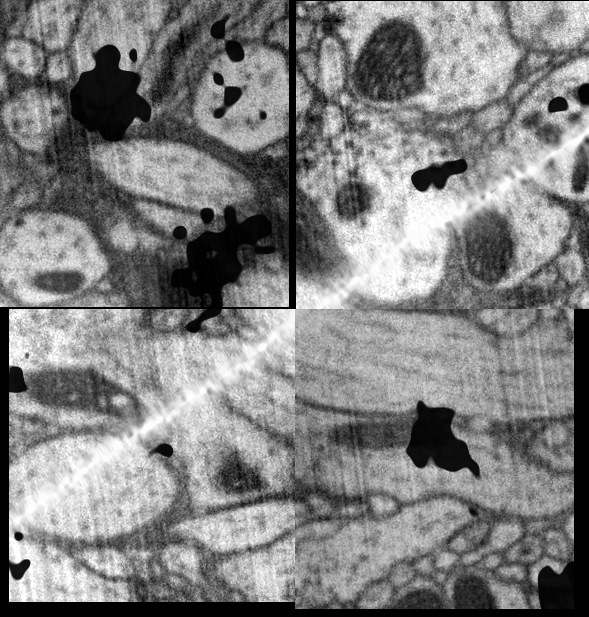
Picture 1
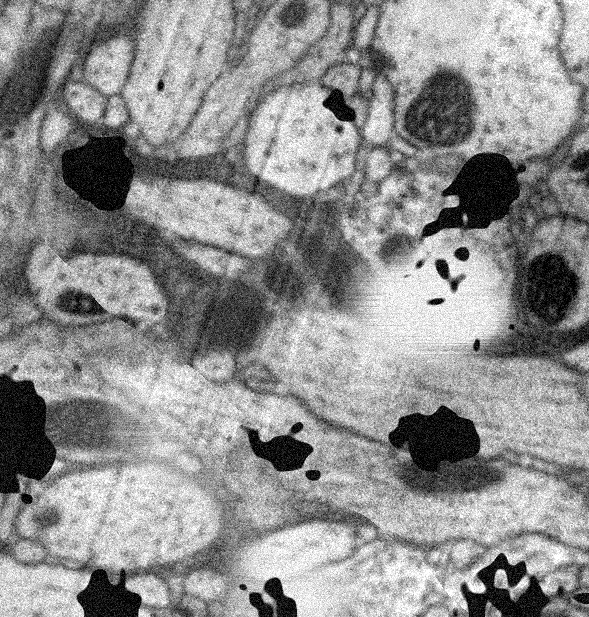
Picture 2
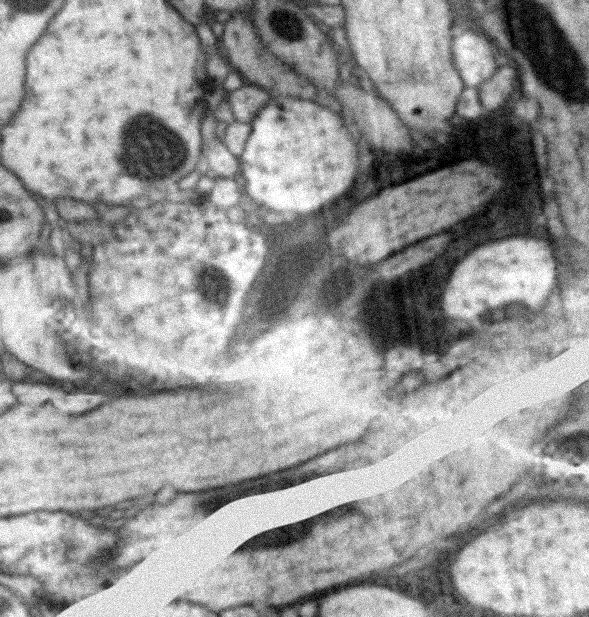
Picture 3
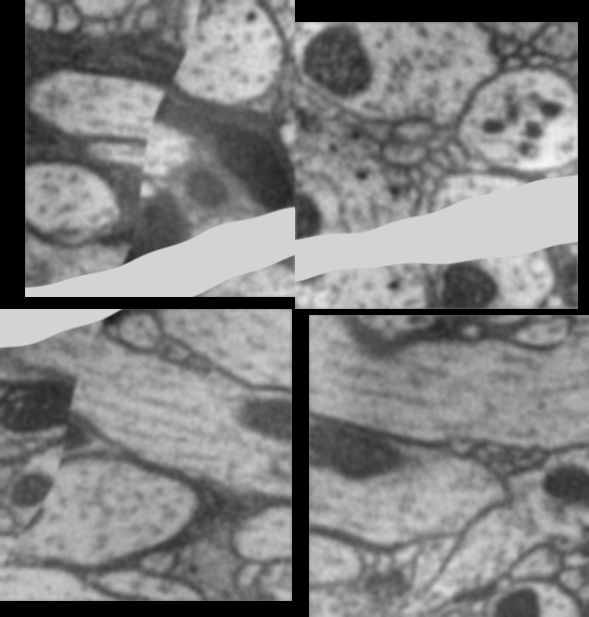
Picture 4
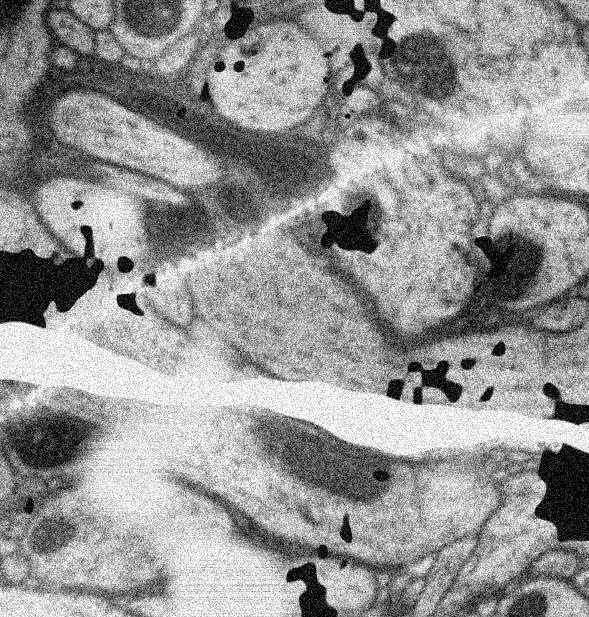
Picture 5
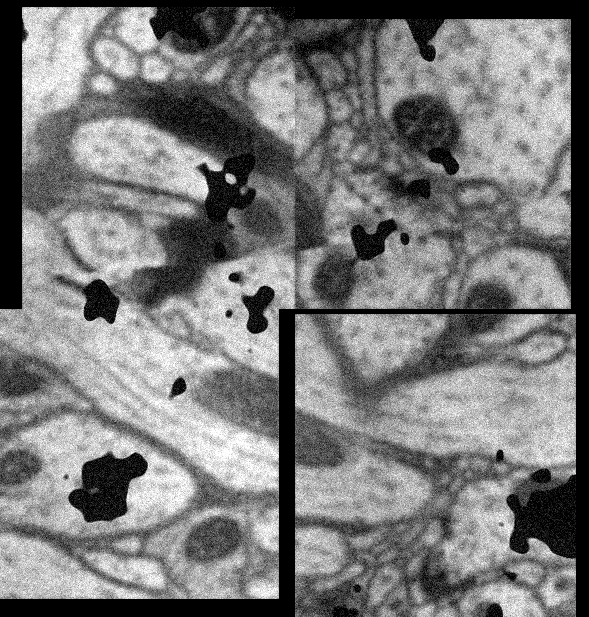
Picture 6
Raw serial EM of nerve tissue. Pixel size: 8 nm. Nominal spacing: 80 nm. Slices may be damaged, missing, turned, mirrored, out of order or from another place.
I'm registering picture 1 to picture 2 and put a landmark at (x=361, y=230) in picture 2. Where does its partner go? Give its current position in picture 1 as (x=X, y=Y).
(x=311, y=188)

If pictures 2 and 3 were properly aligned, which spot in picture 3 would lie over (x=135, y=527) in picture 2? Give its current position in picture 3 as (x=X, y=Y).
(x=547, y=573)

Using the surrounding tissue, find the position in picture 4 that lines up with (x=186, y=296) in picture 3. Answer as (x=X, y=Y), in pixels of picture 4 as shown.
(x=330, y=223)

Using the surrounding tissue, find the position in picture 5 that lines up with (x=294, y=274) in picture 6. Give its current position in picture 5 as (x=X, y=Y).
(x=280, y=246)

